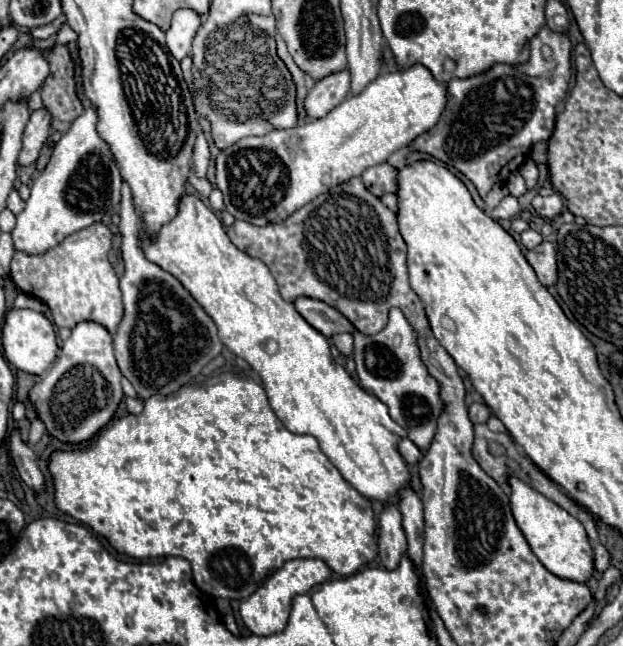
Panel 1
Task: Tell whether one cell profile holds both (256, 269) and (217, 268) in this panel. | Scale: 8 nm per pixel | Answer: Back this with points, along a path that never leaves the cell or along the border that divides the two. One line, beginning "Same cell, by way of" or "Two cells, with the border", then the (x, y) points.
Same cell, by way of (257, 266), (230, 270)

